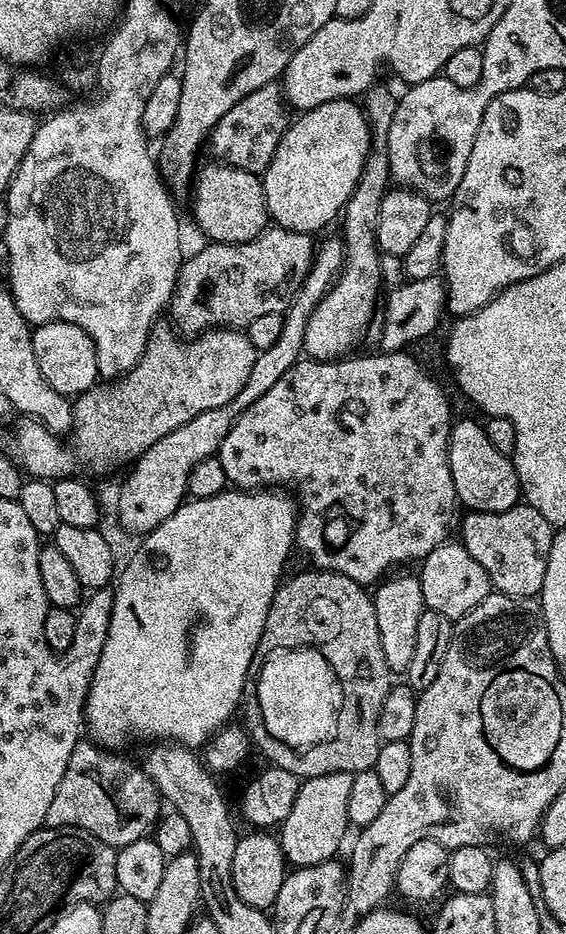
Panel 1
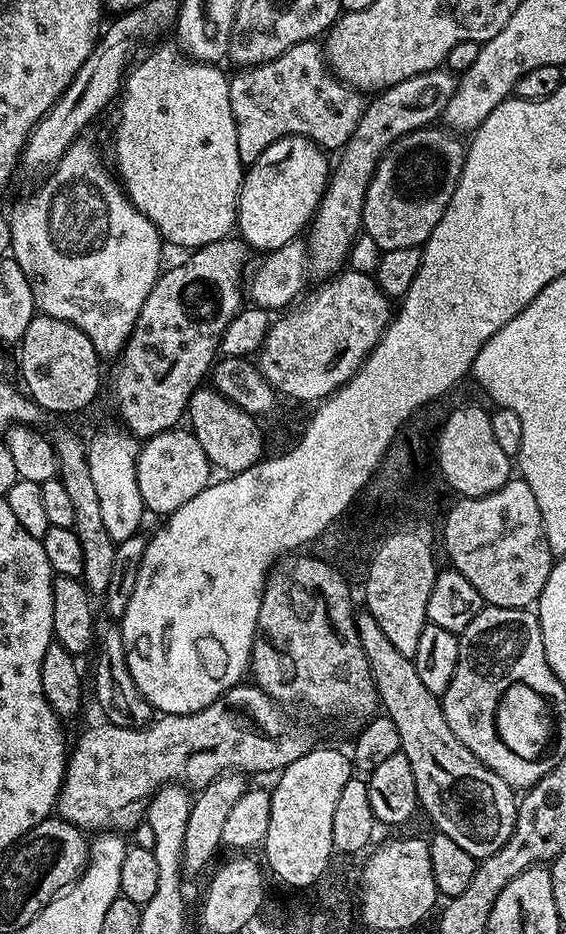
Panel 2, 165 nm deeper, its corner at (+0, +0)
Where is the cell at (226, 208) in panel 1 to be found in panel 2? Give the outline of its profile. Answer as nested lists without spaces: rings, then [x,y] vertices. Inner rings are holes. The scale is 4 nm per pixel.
[[[160,42],[147,53],[148,57],[137,59],[125,75],[122,91],[118,97],[120,104],[120,118],[116,122],[116,137],[112,140],[112,156],[116,159],[114,172],[118,177],[128,201],[139,212],[146,214],[150,222],[160,231],[161,237],[169,245],[177,244],[183,250],[195,250],[206,246],[210,242],[229,239],[236,228],[236,207],[240,197],[240,187],[244,181],[246,166],[238,158],[238,130],[234,126],[234,110],[230,110],[229,77],[224,76],[223,67],[214,64],[203,64],[201,60],[189,58],[175,43]]]

